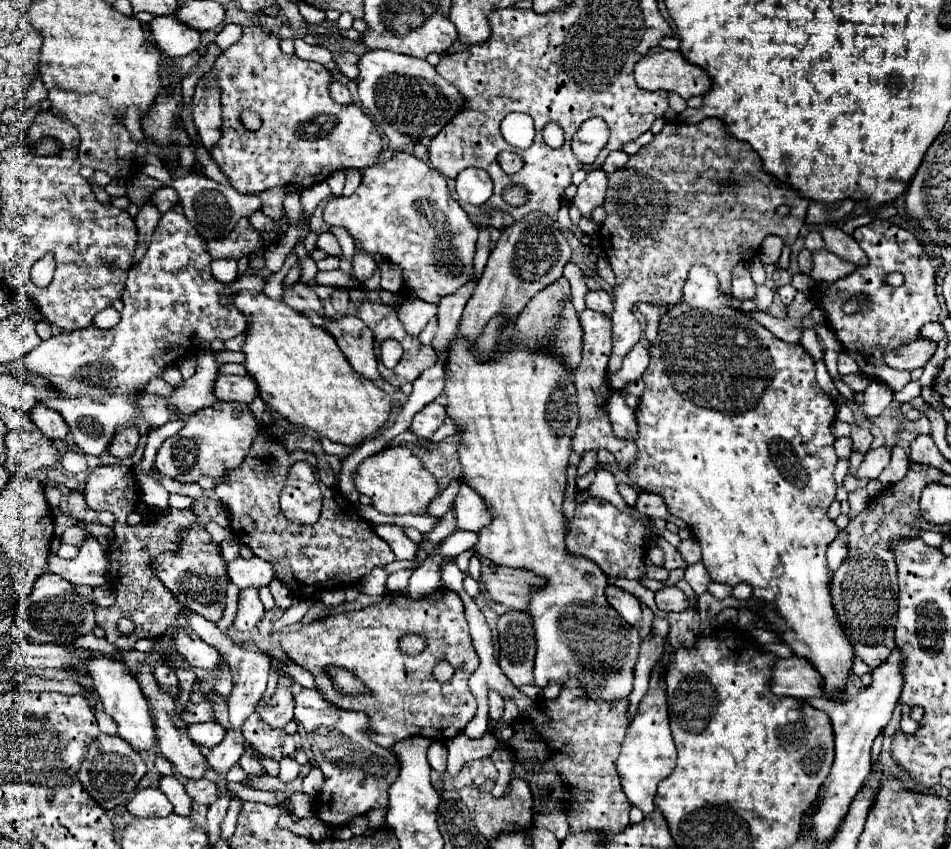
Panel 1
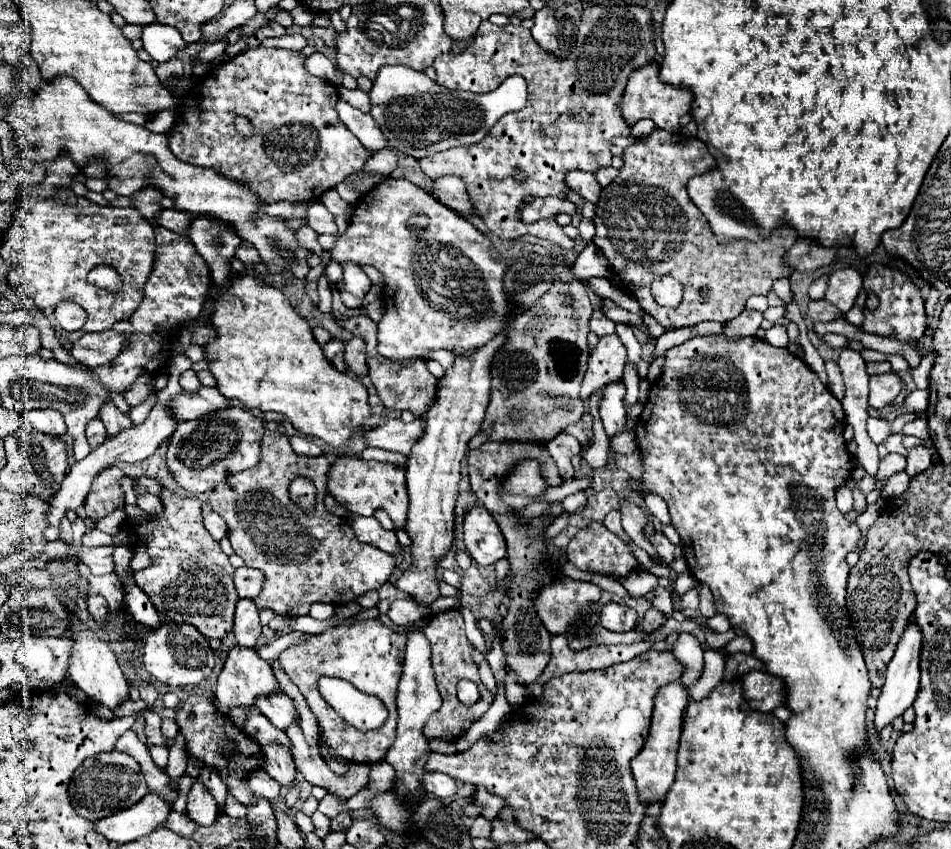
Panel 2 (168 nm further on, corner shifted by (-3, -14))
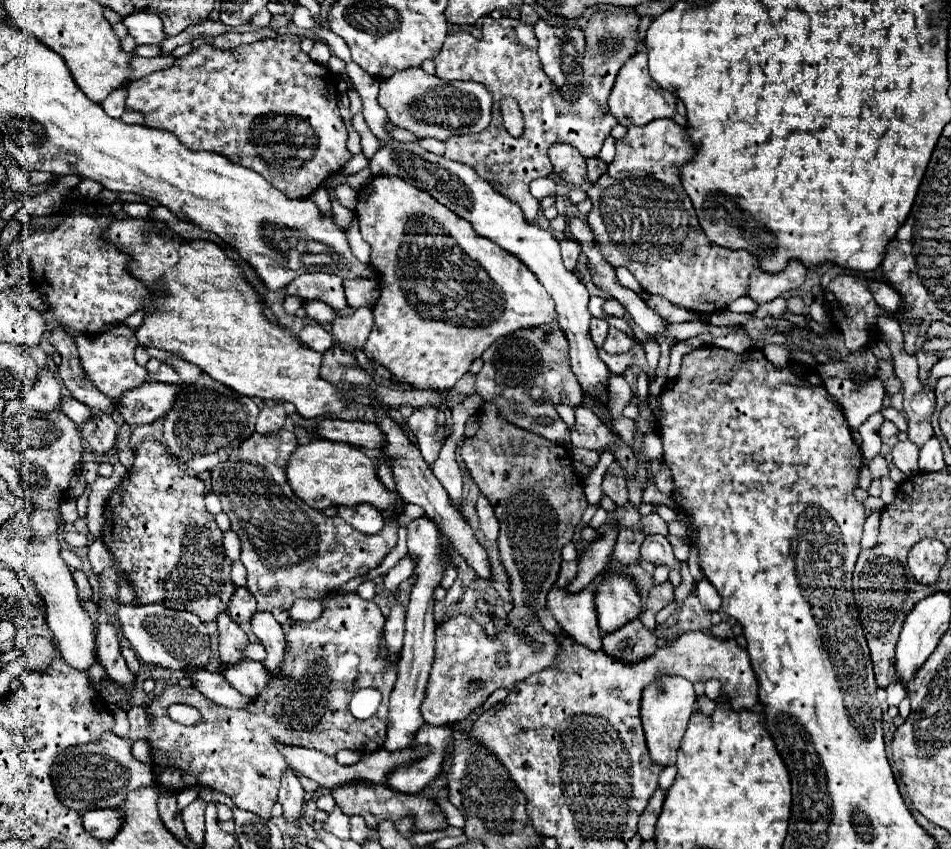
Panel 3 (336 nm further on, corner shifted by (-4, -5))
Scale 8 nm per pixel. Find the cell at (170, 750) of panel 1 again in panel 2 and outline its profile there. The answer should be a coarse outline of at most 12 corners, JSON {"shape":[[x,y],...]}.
{"shape":[[194,783],[188,793],[186,813],[198,825],[216,821],[210,791]]}

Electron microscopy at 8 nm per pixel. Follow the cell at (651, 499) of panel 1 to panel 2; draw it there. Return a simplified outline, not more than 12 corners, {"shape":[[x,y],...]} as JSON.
{"shape":[[622,503],[622,527],[632,541],[644,543],[646,515],[634,503]]}

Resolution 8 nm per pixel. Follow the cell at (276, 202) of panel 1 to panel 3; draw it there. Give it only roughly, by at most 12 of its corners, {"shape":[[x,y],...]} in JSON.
{"shape":[[363,306],[333,322],[343,346],[363,348],[373,310]]}

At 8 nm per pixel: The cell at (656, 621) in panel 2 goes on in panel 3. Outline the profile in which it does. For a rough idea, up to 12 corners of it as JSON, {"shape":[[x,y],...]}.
{"shape":[[639,618],[605,634],[605,654],[635,662],[655,652],[657,638]]}

